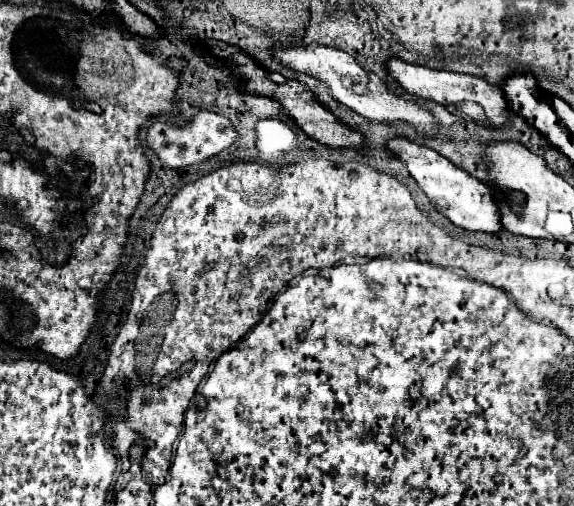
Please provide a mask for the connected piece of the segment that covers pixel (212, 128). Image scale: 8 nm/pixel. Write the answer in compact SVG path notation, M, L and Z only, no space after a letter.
M199 111L193 119L193 123L179 127L155 121L147 131L147 143L155 151L155 155L167 165L167 167L187 167L205 159L211 159L219 155L223 149L229 149L237 141L237 131L233 123L217 113L211 111Z

